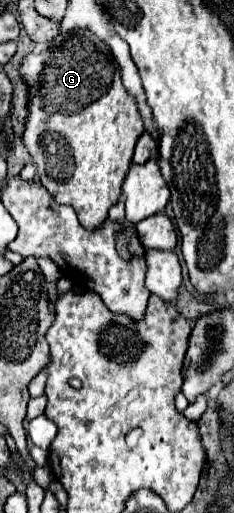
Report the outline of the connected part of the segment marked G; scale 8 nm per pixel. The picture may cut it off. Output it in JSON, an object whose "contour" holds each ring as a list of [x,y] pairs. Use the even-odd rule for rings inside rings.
{"contour":[[[60,34],[56,36],[50,46],[42,52],[42,54],[28,54],[20,68],[18,68],[24,84],[28,86],[28,116],[26,116],[26,130],[22,134],[22,142],[24,146],[28,148],[30,156],[34,158],[34,164],[38,168],[38,176],[40,176],[40,182],[44,184],[44,188],[54,196],[56,202],[60,204],[70,204],[76,214],[78,214],[78,220],[84,228],[96,228],[100,226],[100,222],[104,222],[108,218],[108,208],[112,204],[116,204],[118,196],[120,196],[120,188],[122,188],[122,180],[126,176],[126,172],[130,170],[130,164],[132,164],[132,152],[134,152],[134,146],[138,142],[138,138],[142,136],[144,132],[144,124],[142,124],[142,116],[138,112],[138,106],[136,106],[136,100],[134,96],[128,94],[126,86],[122,84],[122,76],[120,76],[120,68],[118,64],[114,62],[114,58],[108,54],[108,52],[102,52],[94,46],[94,42],[82,38],[80,34]]]}

